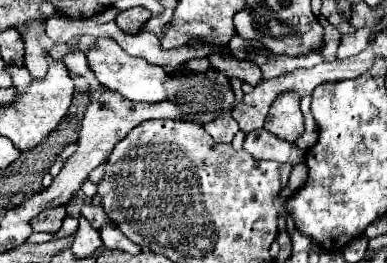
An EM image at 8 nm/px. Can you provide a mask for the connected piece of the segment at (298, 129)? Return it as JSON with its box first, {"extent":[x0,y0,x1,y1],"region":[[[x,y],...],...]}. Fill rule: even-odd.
{"extent":[264,93,304,143],"region":[[[282,93],[270,107],[264,129],[278,139],[294,143],[304,133],[304,117],[300,111],[300,99],[294,93]]]}

